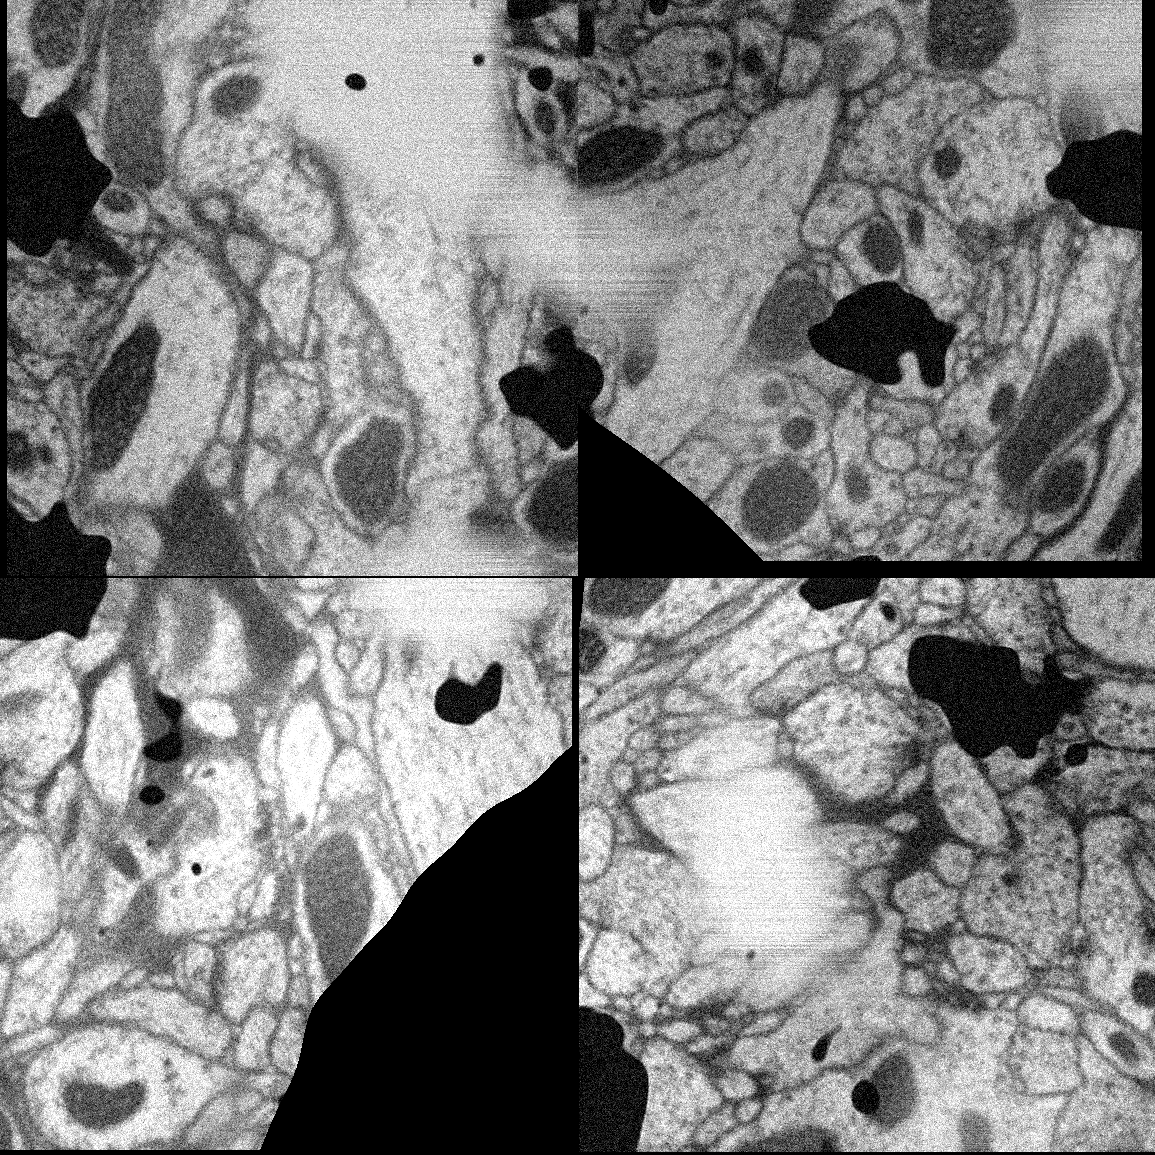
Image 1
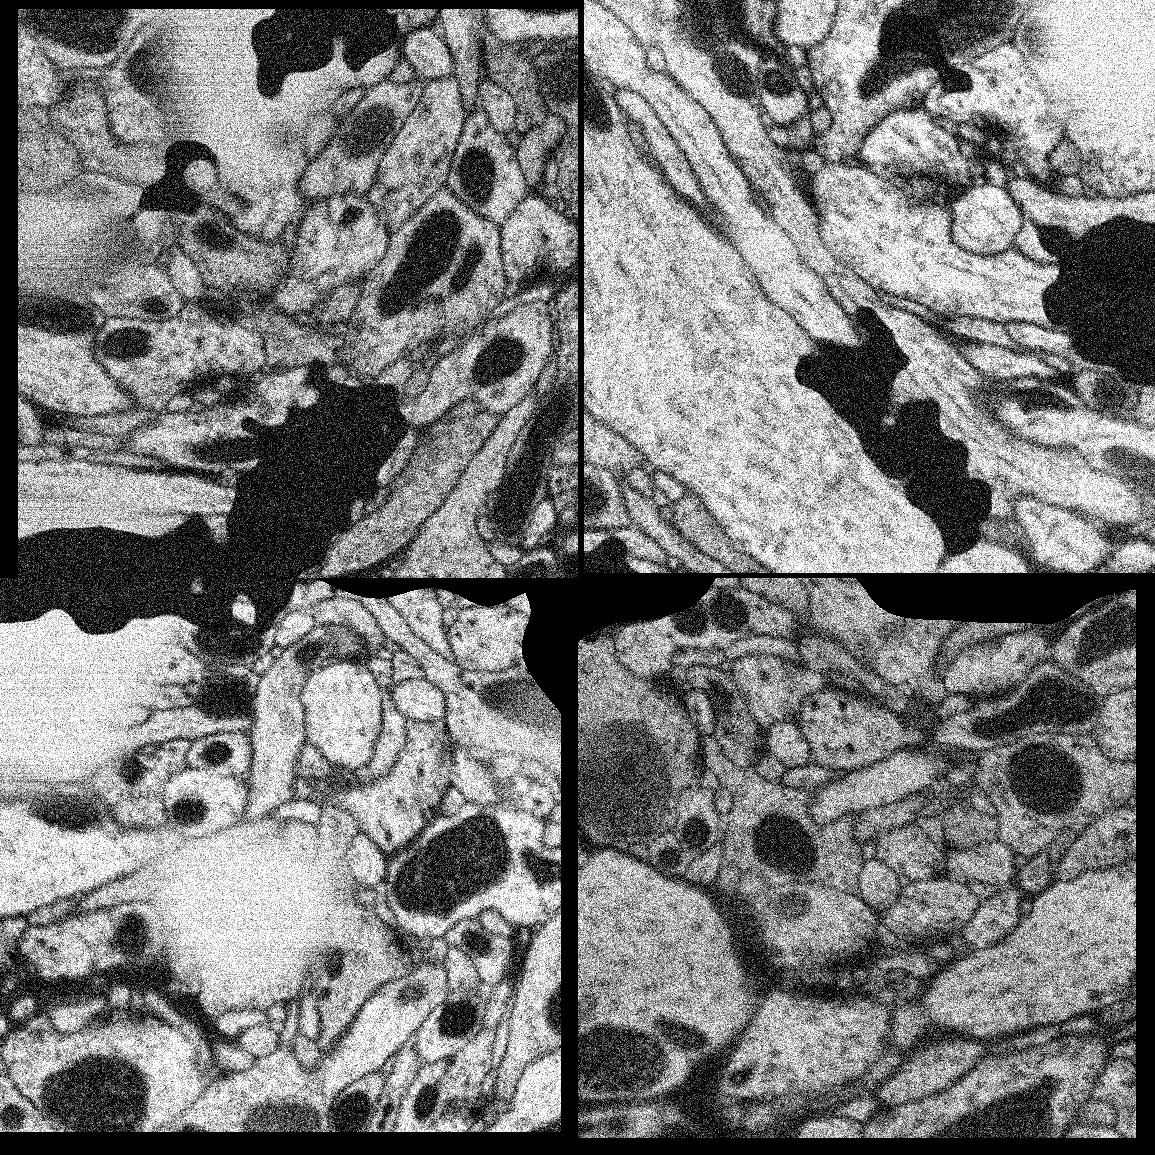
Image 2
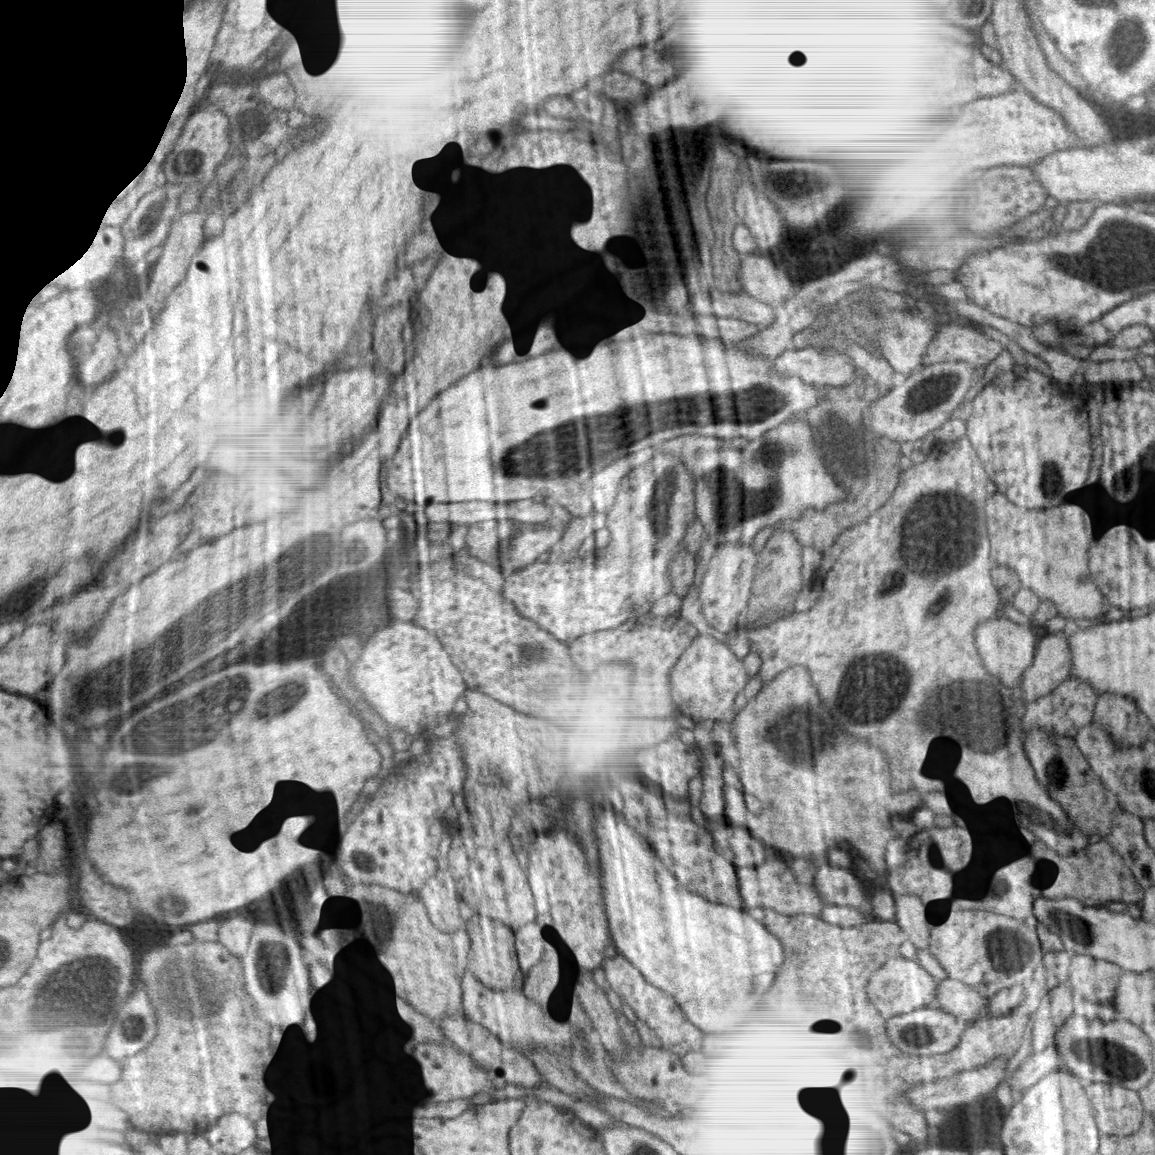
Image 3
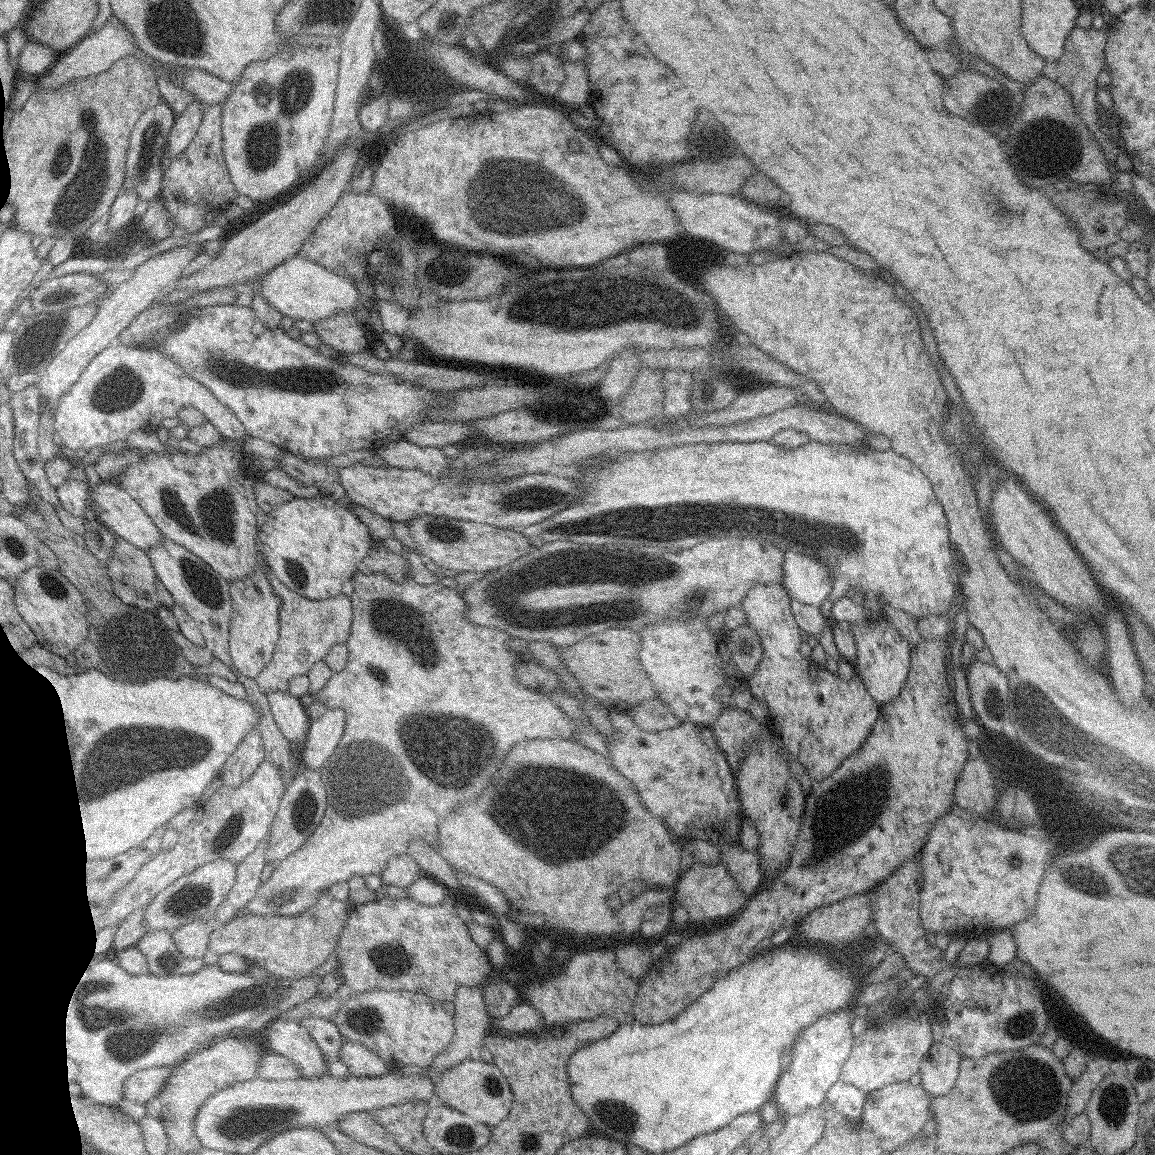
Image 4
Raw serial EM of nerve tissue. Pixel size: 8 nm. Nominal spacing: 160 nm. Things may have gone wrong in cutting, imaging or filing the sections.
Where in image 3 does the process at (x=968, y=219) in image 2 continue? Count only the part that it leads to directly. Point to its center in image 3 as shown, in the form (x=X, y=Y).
(x=604, y=483)

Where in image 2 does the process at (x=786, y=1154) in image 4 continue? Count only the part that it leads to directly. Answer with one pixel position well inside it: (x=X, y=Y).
(x=991, y=863)

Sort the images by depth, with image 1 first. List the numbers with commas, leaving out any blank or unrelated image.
1, 3, 4, 2

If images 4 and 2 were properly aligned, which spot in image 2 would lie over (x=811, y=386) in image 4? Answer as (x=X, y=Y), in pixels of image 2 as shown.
(x=988, y=377)

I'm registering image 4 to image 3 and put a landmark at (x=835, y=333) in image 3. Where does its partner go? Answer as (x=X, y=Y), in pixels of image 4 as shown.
(x=548, y=472)

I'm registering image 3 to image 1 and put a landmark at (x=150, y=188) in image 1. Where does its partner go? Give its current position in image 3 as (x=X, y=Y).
(x=322, y=535)

